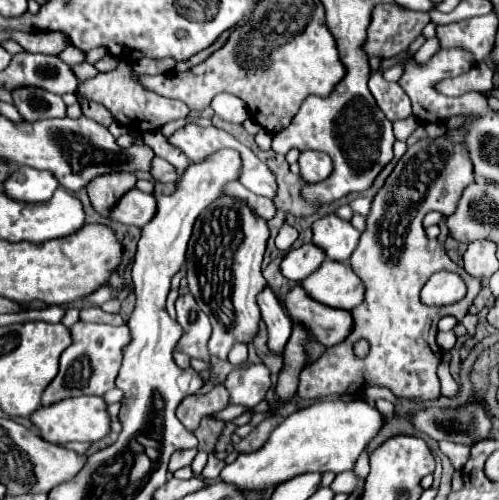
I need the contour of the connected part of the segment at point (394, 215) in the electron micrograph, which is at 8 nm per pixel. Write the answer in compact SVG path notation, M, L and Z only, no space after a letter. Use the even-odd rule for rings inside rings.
M440 135L436 139L418 139L414 145L408 147L408 151L396 161L396 167L392 169L392 173L388 175L386 183L382 185L382 189L374 195L372 199L372 207L370 213L366 217L366 229L360 237L358 247L354 249L352 257L350 257L350 265L354 269L354 273L362 279L362 283L366 285L366 297L364 301L352 309L352 317L354 317L354 329L350 333L350 337L340 343L330 347L318 361L310 363L302 375L300 375L300 399L318 399L318 397L330 397L330 395L344 395L348 385L354 383L354 377L362 375L364 383L368 385L380 385L390 389L396 397L400 399L408 399L408 401L430 401L440 397L440 379L436 375L442 351L436 343L436 331L434 327L438 325L438 321L442 319L442 315L452 315L456 319L462 319L468 313L468 307L472 305L474 297L478 295L478 291L482 289L480 281L470 277L462 267L458 267L454 261L450 261L450 257L446 255L444 247L440 247L440 243L436 239L428 239L422 227L422 219L426 213L430 211L440 211L442 209L456 209L456 203L460 199L460 193L466 185L470 185L474 181L474 169L472 169L472 161L468 157L468 149L462 143L454 143L448 139L448 135ZM446 267L454 267L454 273L458 273L464 283L466 283L466 297L452 303L452 305L444 305L444 307L426 307L420 303L420 287L424 287L426 279L436 273L442 271ZM366 339L370 345L370 351L366 357L358 357L354 353L354 343Z

